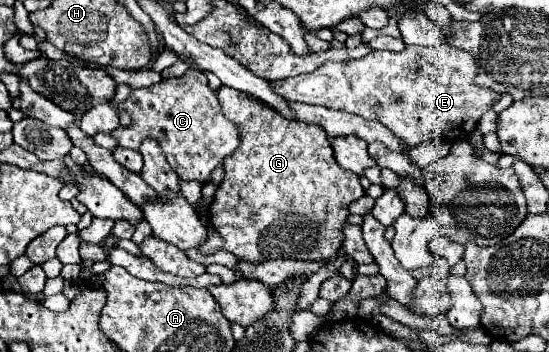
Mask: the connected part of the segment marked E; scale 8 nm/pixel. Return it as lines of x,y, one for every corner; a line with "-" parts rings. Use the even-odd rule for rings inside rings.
448,43
436,47
406,47
404,51
372,51
362,59
354,61
328,61
312,73
304,73
298,77
288,77
282,81
272,81
272,89
288,101
300,101
310,105
324,105
330,109
342,109
348,113
362,115
364,119
380,121
386,125
398,139
402,139
404,147
414,147
422,141
456,141
466,139
478,125
478,119
484,111
492,107
500,95
490,87
476,87
476,61
468,51
460,51

